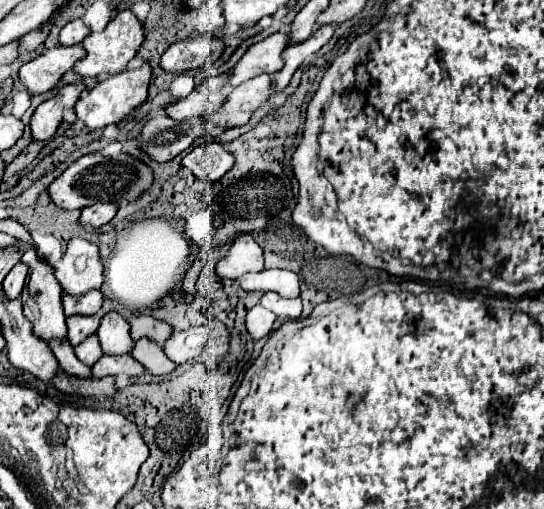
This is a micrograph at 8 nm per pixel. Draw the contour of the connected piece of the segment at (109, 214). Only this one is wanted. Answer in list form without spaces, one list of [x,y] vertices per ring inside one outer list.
[[[95,204],[95,206],[87,206],[81,210],[81,224],[91,224],[93,228],[101,228],[107,222],[113,220],[113,216],[117,214],[117,206],[115,204]]]

